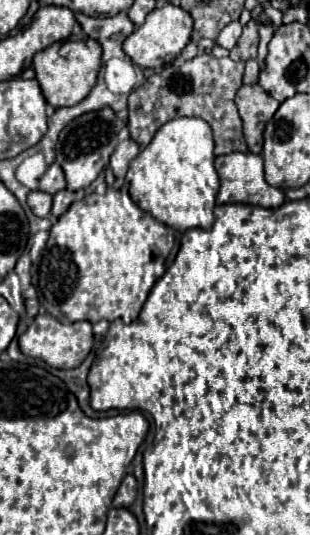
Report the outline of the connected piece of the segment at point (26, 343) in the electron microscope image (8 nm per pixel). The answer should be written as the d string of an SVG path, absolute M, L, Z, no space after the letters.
M37 314L29 324L27 332L19 336L19 348L25 356L39 358L53 368L77 368L91 352L91 346L94 344L92 331L92 324L89 322L61 324L51 314Z

